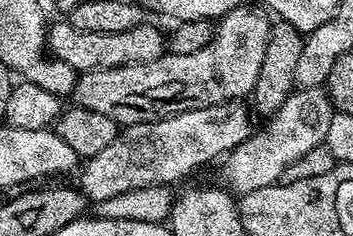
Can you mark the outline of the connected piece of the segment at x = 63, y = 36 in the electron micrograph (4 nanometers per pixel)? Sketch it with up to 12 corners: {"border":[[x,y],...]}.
{"border":[[145,20],[126,32],[48,27],[46,46],[78,72],[153,62],[166,34]]}

